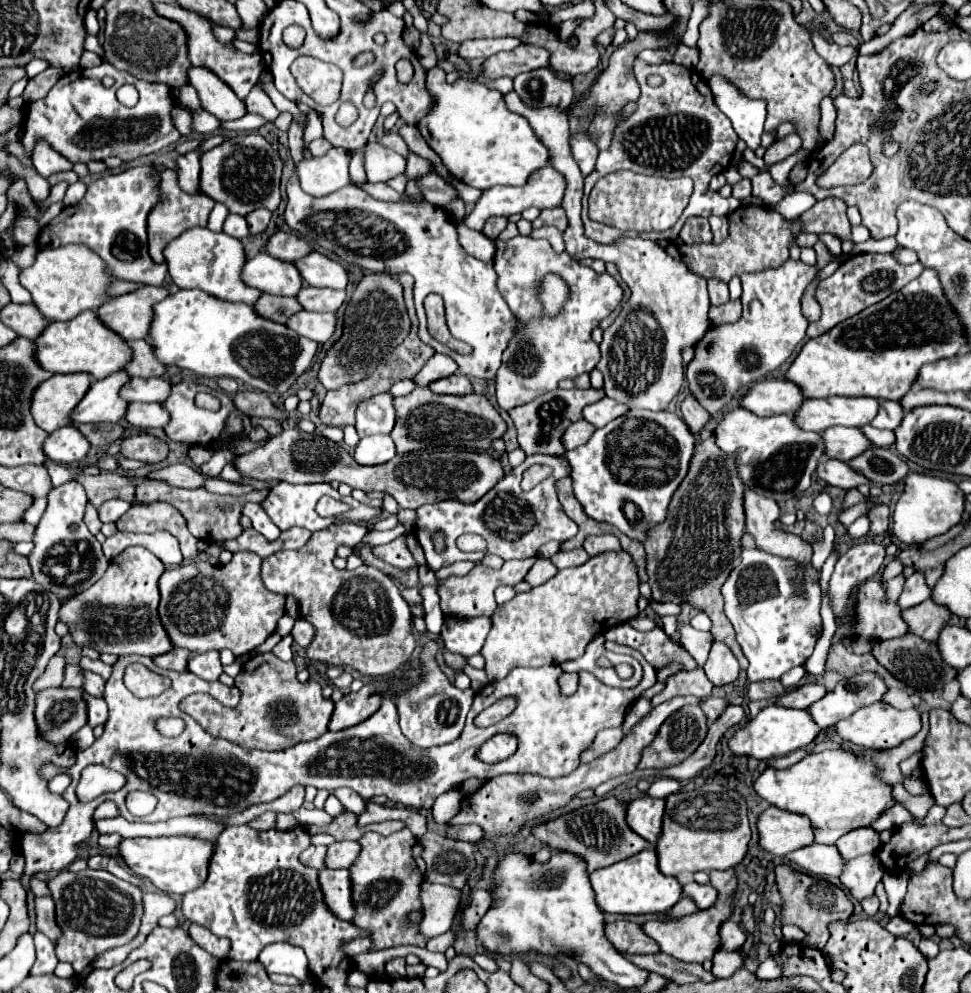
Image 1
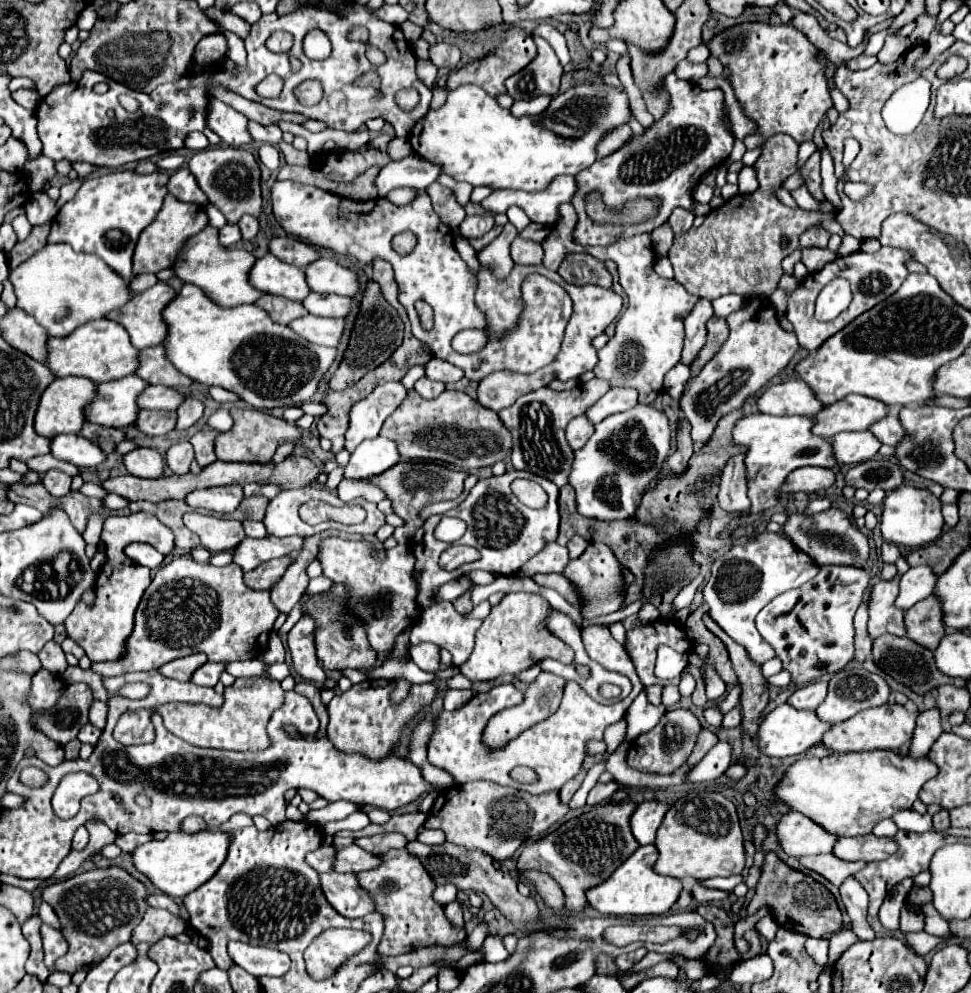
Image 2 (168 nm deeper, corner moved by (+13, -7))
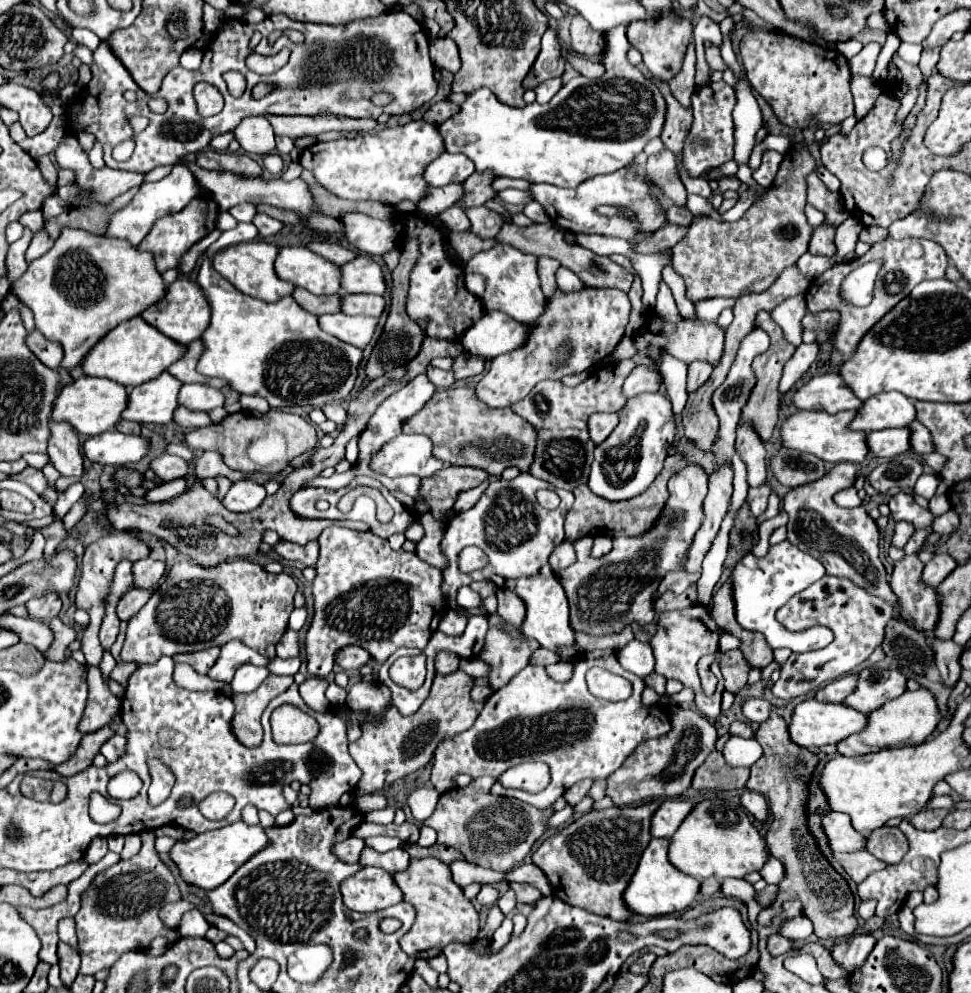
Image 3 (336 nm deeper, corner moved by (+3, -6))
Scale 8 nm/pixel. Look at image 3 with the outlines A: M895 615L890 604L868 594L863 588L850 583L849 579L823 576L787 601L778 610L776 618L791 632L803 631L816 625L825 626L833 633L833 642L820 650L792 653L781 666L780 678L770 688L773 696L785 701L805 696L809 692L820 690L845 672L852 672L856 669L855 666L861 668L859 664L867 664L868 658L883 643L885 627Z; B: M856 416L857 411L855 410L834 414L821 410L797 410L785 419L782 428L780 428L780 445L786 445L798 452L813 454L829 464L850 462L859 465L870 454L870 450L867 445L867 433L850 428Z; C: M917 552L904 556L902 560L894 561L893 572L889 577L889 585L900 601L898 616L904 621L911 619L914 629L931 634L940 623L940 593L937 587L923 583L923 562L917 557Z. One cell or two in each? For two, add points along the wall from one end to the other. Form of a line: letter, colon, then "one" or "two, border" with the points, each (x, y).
A: one
B: one
C: one

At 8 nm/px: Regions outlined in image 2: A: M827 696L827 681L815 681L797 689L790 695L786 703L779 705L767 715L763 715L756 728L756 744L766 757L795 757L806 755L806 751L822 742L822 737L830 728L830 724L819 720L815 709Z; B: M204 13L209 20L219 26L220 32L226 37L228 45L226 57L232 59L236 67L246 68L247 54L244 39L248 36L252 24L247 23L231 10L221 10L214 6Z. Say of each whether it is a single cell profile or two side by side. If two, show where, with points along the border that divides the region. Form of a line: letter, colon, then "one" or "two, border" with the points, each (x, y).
A: two, border (786, 703), (795, 708), (814, 711)
B: two, border (220, 28), (222, 27), (230, 32), (234, 32), (243, 40)

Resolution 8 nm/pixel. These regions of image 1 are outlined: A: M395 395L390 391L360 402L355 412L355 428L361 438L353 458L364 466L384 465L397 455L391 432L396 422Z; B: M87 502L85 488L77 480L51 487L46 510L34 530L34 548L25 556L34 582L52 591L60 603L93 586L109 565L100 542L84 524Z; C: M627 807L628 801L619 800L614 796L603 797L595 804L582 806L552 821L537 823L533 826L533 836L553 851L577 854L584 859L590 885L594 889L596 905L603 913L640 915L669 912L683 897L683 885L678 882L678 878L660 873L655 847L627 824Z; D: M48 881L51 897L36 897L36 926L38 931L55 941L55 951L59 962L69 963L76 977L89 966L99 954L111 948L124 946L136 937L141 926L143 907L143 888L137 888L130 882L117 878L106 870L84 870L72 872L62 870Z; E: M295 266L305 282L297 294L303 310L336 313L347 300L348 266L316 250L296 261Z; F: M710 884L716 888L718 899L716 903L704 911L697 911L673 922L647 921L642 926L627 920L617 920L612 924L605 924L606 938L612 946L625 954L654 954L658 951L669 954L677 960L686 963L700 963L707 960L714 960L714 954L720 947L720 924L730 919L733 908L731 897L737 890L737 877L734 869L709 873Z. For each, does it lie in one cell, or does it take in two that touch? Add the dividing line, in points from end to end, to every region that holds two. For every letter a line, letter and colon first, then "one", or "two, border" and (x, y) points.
A: two, border (390, 435), (372, 434), (361, 438)
B: one
C: two, border (653, 846), (642, 849), (630, 857), (605, 867), (599, 867), (589, 875)
D: two, border (51, 897), (54, 902), (56, 923), (62, 932), (56, 941)
E: two, border (305, 285), (309, 284), (315, 287), (330, 287), (344, 290)
F: two, border (641, 926), (641, 929), (656, 942), (660, 950)

